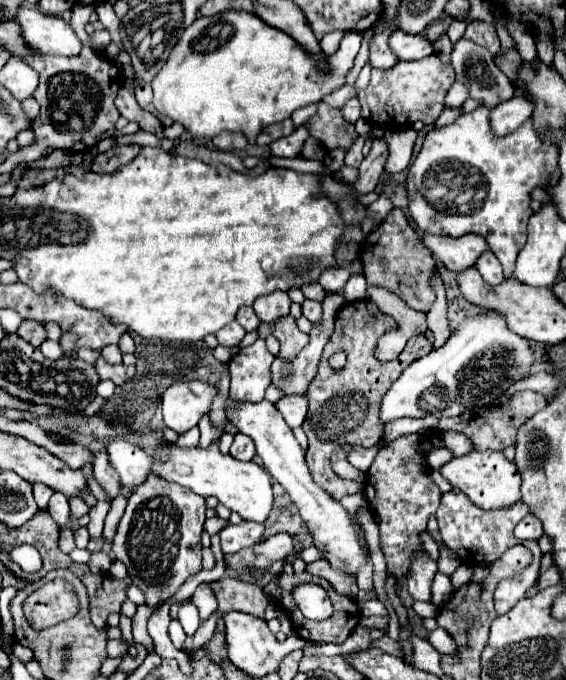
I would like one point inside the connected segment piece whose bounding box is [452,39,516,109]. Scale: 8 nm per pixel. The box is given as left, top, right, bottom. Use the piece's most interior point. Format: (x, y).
(474, 66)

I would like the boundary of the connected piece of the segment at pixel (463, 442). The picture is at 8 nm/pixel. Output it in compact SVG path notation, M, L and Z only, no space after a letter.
M444 433L444 441L446 441L446 445L448 445L448 449L456 455L456 457L462 457L462 455L466 455L466 453L472 453L472 449L474 449L474 445L472 445L472 441L464 435L464 433Z

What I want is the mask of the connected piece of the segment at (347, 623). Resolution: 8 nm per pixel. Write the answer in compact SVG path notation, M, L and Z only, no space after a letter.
M276 575L272 577L272 581L276 581L280 587L282 587L282 595L278 599L278 605L284 607L288 613L290 613L290 619L292 619L292 627L294 631L304 637L306 641L324 641L324 643L344 643L346 637L352 633L352 629L358 625L358 619L360 619L360 611L356 607L356 601L350 599L350 597L344 597L344 595L338 595L334 589L328 587L328 583L324 585L328 589L328 595L334 603L334 615L326 621L310 621L306 619L298 607L294 605L292 597L290 597L290 589L294 585L294 575Z

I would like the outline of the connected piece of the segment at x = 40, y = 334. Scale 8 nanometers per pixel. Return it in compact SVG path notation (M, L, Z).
M26 319L22 321L20 329L16 331L22 339L26 339L28 343L32 343L34 347L40 347L42 341L46 341L46 331L44 327L38 323L38 321L32 321L32 319Z

